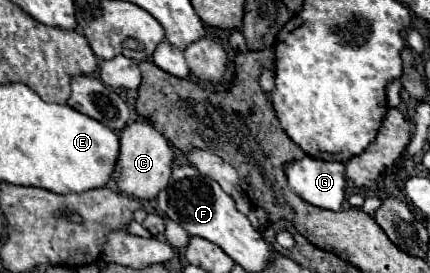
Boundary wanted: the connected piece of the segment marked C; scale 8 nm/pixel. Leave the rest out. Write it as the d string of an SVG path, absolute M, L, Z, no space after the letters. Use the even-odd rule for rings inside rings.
M151 118L135 120L121 130L121 154L115 168L115 180L123 194L139 200L151 200L163 190L171 178L175 152L171 142L153 126Z

